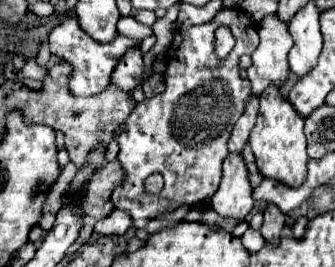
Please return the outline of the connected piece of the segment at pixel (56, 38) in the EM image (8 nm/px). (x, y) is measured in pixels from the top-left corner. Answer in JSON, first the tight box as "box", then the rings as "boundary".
{"box":[50,19,140,95],"boundary":[[[68,19],[60,25],[56,25],[50,33],[50,51],[54,55],[58,55],[64,61],[70,61],[74,65],[74,73],[70,77],[70,91],[74,95],[96,95],[100,91],[104,91],[110,83],[110,73],[114,71],[118,59],[126,53],[126,49],[140,45],[138,41],[118,35],[112,43],[98,43],[96,39],[92,39],[88,33],[82,31],[82,27],[78,25],[76,19]]]}

